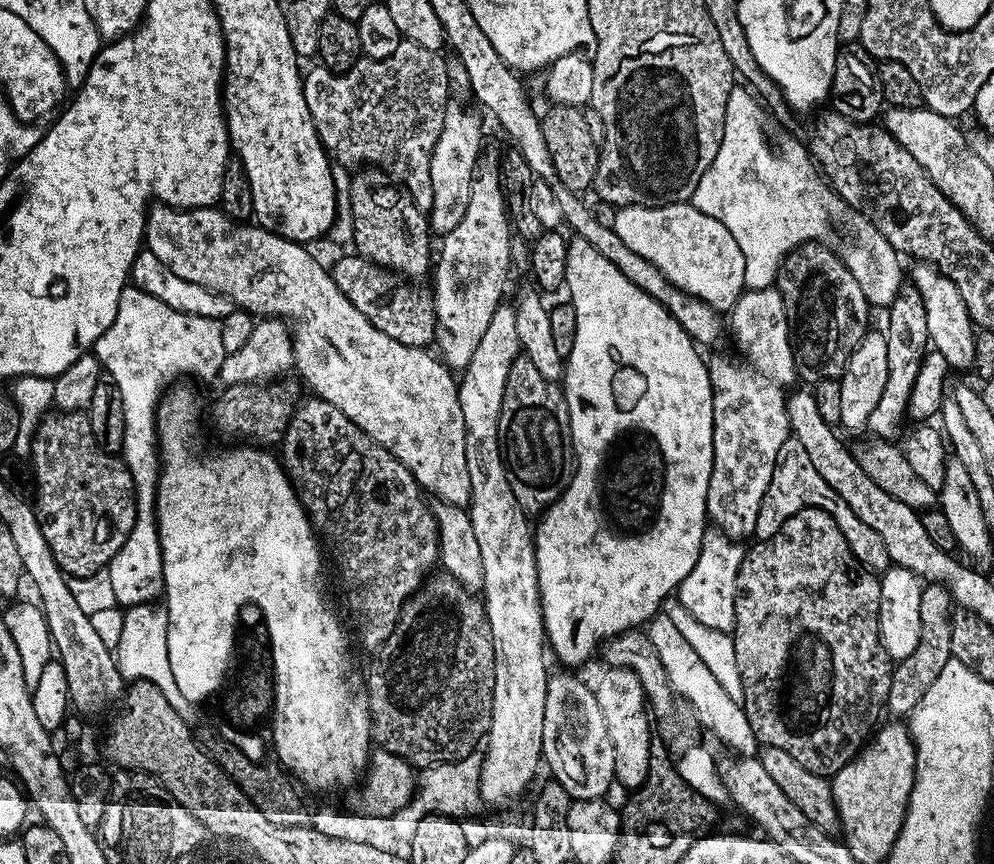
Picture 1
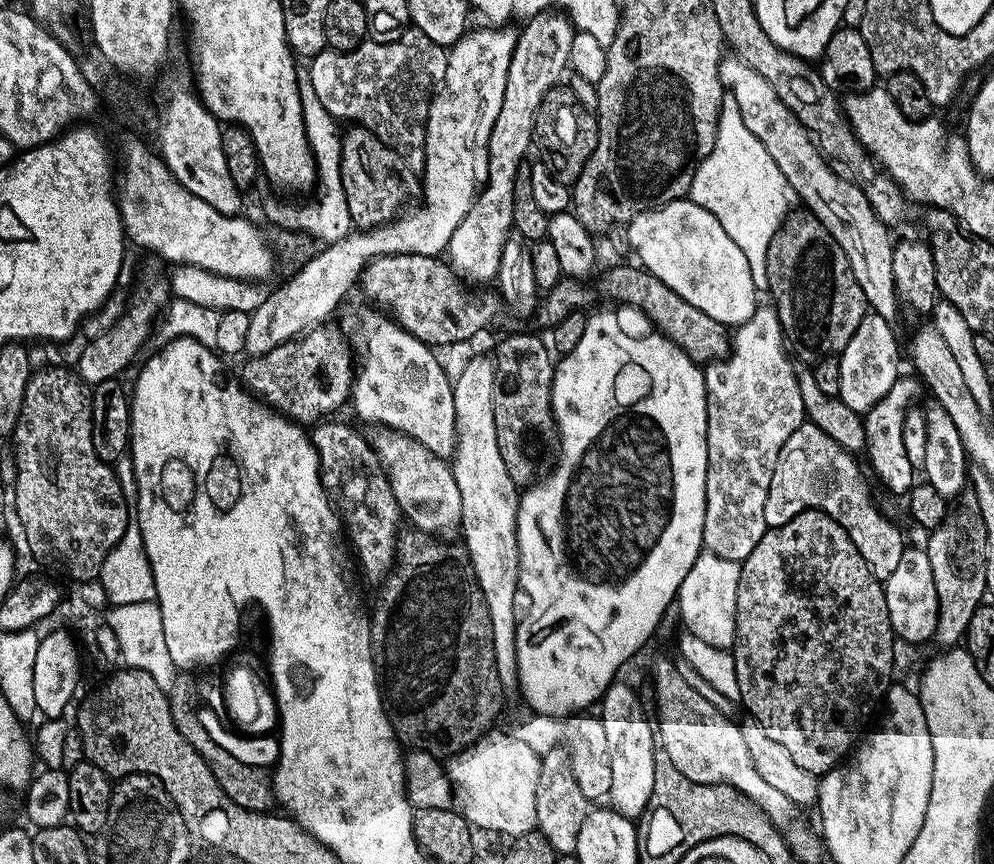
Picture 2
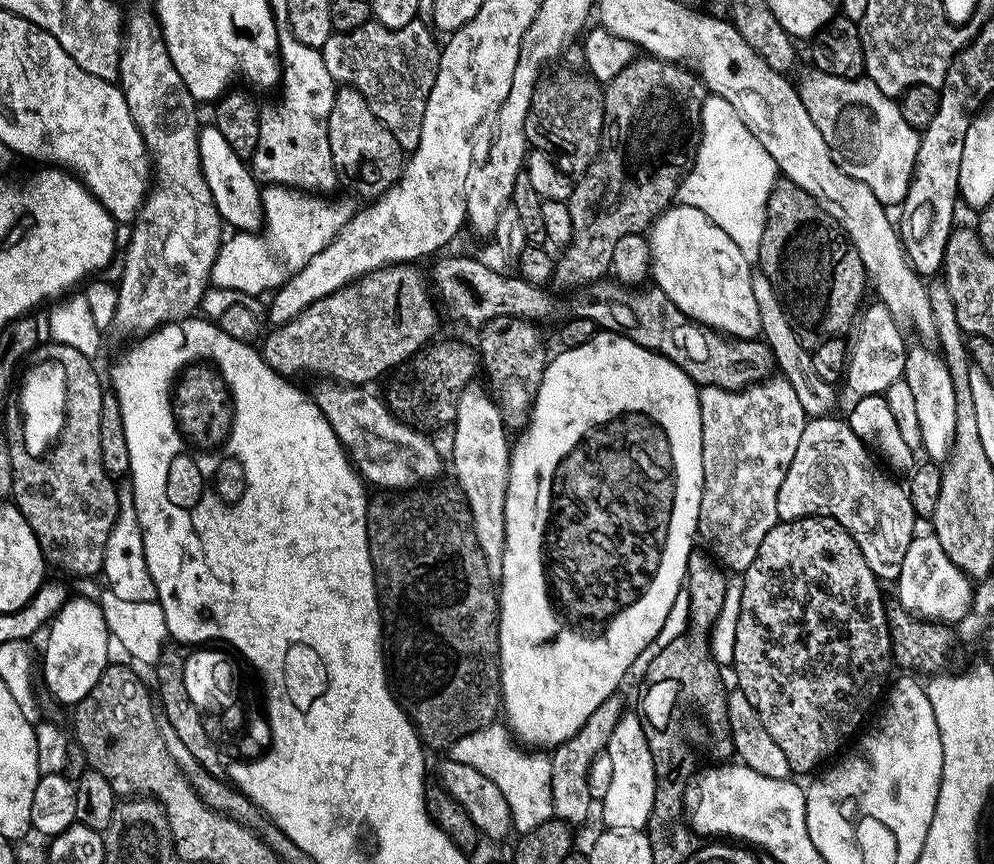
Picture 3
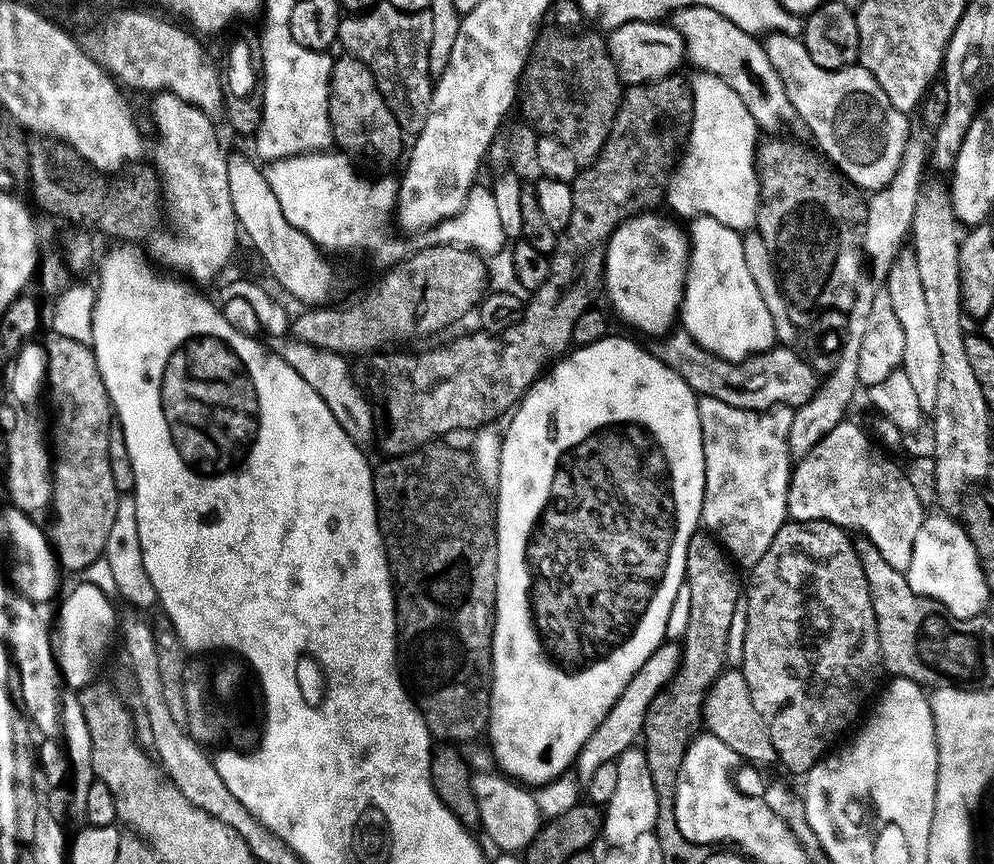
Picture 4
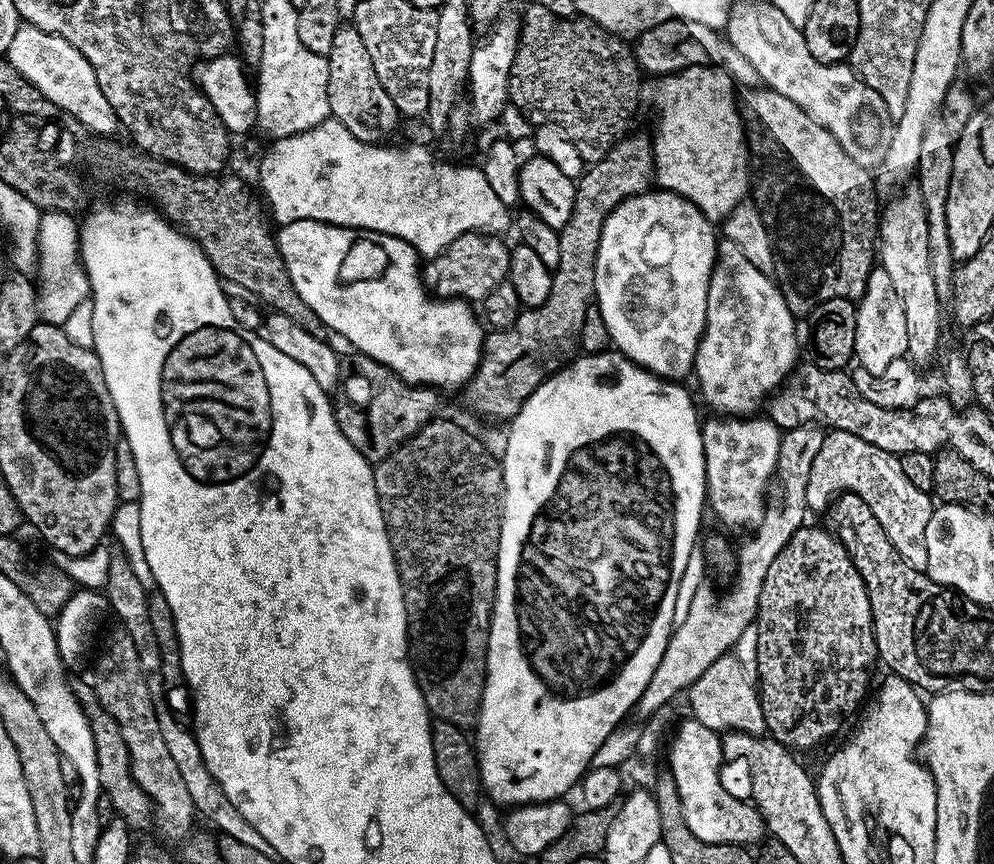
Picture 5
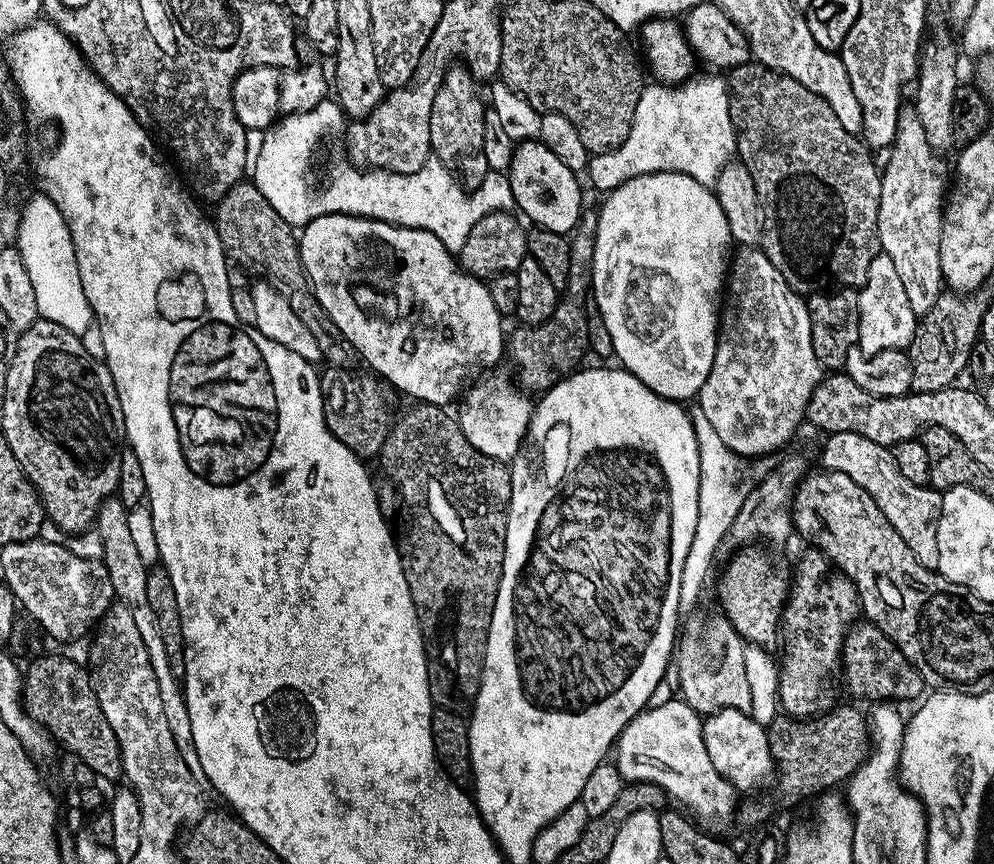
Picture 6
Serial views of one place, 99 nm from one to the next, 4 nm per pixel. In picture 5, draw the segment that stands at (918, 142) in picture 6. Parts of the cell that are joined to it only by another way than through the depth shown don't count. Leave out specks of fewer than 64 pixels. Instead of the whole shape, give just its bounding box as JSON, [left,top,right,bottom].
[878,190,942,366]

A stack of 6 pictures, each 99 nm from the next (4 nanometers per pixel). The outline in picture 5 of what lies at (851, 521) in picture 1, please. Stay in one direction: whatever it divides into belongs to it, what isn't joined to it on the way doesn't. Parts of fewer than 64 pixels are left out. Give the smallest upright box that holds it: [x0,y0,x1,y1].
[806,431,934,569]

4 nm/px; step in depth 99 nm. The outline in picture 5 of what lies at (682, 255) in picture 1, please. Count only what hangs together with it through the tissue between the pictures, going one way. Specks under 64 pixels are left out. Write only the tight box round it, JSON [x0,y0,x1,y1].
[694,239,800,418]

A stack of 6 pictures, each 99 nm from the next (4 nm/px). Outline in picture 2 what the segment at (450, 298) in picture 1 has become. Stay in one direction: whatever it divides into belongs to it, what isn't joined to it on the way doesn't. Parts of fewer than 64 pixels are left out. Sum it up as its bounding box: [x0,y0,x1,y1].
[446,10,576,286]

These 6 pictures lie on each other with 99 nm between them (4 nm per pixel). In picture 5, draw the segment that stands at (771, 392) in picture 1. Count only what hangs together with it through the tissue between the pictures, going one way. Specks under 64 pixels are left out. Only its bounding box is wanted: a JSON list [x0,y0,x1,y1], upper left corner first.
[700,414,782,530]

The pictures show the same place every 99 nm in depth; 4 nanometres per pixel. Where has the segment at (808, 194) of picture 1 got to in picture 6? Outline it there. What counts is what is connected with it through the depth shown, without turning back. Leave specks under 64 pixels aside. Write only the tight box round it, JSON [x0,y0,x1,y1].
[586,75,737,194]

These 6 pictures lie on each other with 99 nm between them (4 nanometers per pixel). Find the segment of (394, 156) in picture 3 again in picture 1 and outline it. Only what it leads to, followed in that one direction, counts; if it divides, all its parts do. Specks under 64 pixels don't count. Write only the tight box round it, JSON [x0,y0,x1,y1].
[349,166,434,282]

